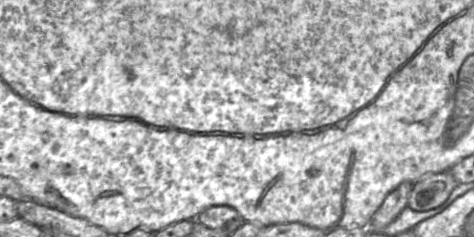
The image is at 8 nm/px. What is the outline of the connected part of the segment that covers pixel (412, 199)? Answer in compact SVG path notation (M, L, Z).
M449 171L428 174L413 183L407 207L427 211L442 205L458 185Z

